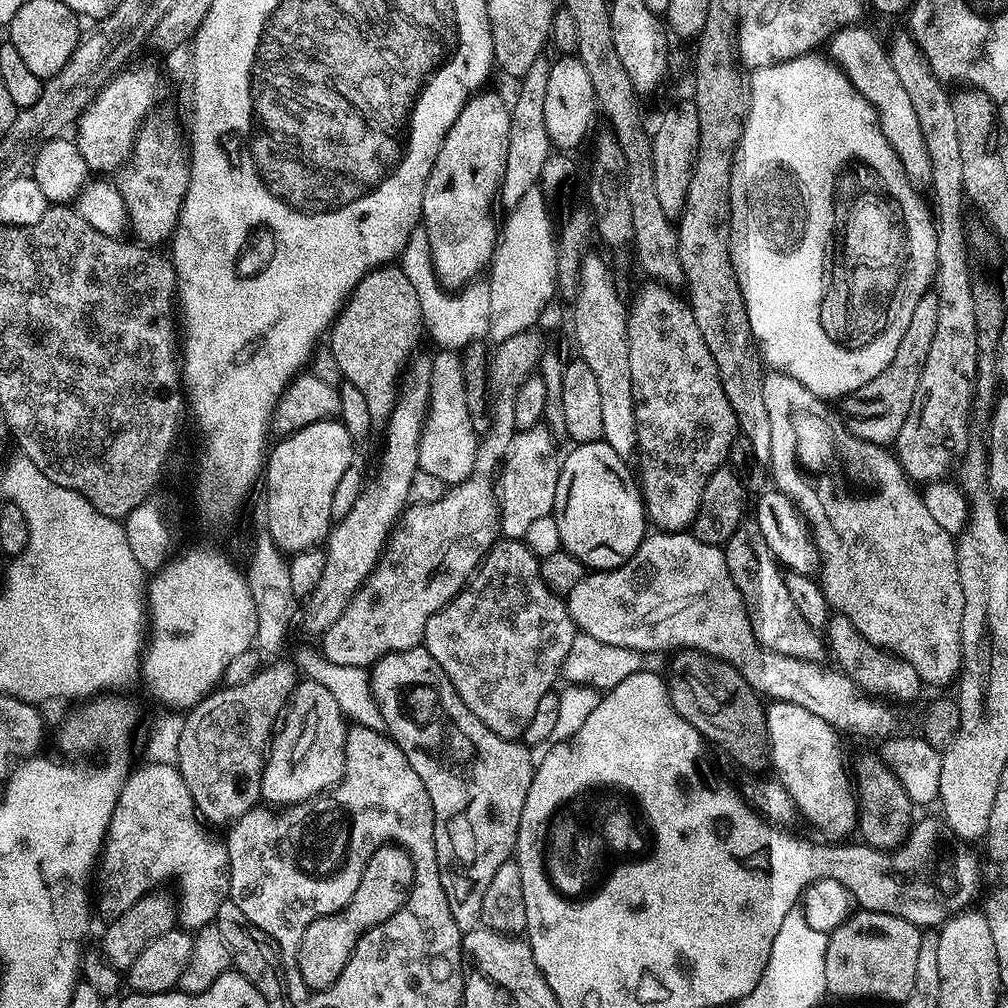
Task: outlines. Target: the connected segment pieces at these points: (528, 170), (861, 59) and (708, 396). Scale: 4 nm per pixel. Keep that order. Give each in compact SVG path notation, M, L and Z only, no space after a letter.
M539 58L526 70L524 76L519 77L520 89L516 92L516 101L510 104L510 142L506 146L506 170L500 183L499 203L505 204L505 209L511 210L527 192L533 191L540 184L542 166L545 165L549 153L553 151L551 140L546 134L546 86L550 82L551 63L547 59Z
M853 26L843 28L830 41L831 59L840 71L848 75L848 80L860 91L862 96L871 102L876 109L885 136L892 149L898 154L900 161L910 174L927 174L930 170L930 158L926 158L926 142L922 142L922 129L918 127L918 118L914 114L914 105L906 95L902 82L898 82L898 74L894 74L894 66L888 57L887 47L868 28Z
M660 282L648 285L633 298L628 308L628 354L632 397L635 400L636 419L635 455L640 455L638 483L640 495L644 497L647 519L656 523L661 532L682 532L696 519L702 490L714 470L718 470L729 459L732 443L738 440L738 429L734 410L722 390L718 366L706 358L702 330L694 322L692 308L687 299L675 296L671 287Z

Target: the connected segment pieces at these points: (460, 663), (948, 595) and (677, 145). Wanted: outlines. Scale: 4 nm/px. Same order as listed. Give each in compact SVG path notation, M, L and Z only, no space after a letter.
M504 538L493 544L492 549L484 555L484 561L472 573L463 590L449 604L442 606L442 610L438 610L438 614L434 614L434 618L430 618L430 622L426 622L422 646L434 658L434 662L438 662L438 666L442 666L442 670L446 674L446 678L450 678L458 698L462 698L462 702L470 710L470 714L474 714L474 718L481 720L486 727L494 730L494 734L498 734L502 738L520 740L530 718L534 718L534 710L538 710L538 702L542 702L542 698L553 691L552 683L558 680L561 675L563 660L577 633L578 629L576 623L570 618L567 603L557 593L551 592L542 582L538 557L528 549L523 539Z
M769 371L764 378L762 386L762 402L766 402L766 410L770 413L770 458L767 463L772 467L772 480L775 491L786 494L795 504L797 511L803 517L811 541L816 546L818 553L818 583L824 592L825 600L833 613L850 618L854 630L862 634L874 646L885 648L895 656L900 656L914 670L918 670L921 681L928 684L948 684L959 677L962 669L960 666L960 619L964 609L962 598L962 586L958 578L958 566L956 565L956 540L953 533L942 530L930 514L923 495L918 491L904 467L896 459L895 455L887 447L871 444L862 438L858 438L853 432L848 431L845 421L839 415L832 416L825 401L816 396L810 390L802 386L794 378L790 378L781 372Z
M686 98L681 104L672 104L660 116L660 125L651 133L652 157L654 158L654 187L658 203L670 218L679 218L684 213L690 190L692 165L699 144L698 110L693 101Z

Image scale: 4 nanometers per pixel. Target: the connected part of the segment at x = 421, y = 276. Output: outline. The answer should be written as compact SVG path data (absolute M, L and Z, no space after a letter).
M422 230L412 233L408 245L398 257L398 266L410 278L422 306L424 332L440 350L461 350L475 340L484 340L490 330L490 294L484 282L473 282L455 294L441 288L432 269L432 251L428 245L428 235Z

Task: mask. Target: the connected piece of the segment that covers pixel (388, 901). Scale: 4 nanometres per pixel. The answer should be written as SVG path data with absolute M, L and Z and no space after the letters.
M384 845L367 860L351 902L338 912L312 920L304 928L297 944L295 969L310 991L324 991L340 977L361 937L369 929L389 920L403 906L412 878L413 866L408 853L397 845Z

